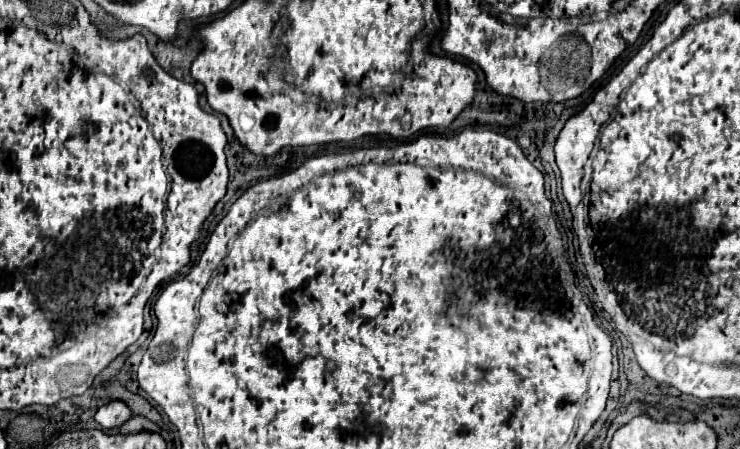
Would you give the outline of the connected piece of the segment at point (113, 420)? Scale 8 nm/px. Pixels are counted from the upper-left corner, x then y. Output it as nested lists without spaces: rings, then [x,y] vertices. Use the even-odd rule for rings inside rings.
[[[111,400],[107,404],[103,404],[97,414],[95,414],[95,420],[101,428],[105,430],[111,430],[111,428],[117,428],[121,426],[123,422],[127,422],[131,418],[131,408],[123,402],[123,400]]]

